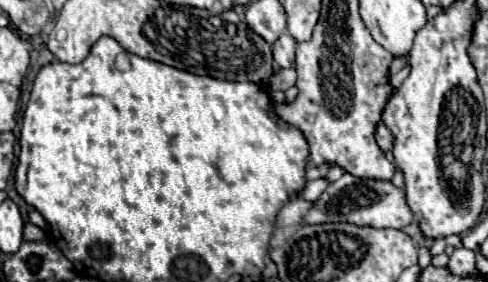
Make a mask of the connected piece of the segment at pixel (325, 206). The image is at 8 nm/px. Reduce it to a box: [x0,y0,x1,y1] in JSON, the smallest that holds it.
[304,174,412,228]

